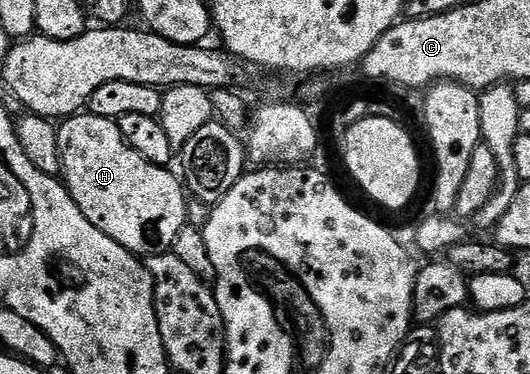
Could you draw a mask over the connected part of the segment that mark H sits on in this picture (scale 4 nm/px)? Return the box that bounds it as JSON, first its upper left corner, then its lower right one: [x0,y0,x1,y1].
[58,113,189,257]

